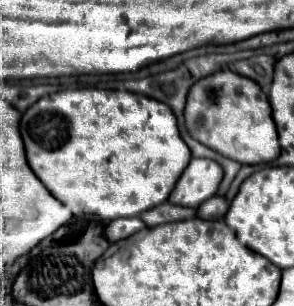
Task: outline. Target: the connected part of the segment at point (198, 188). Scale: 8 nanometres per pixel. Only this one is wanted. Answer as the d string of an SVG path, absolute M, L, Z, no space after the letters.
M192 159L182 171L168 201L186 207L198 207L200 203L216 195L220 181L222 169L218 163L210 159Z

